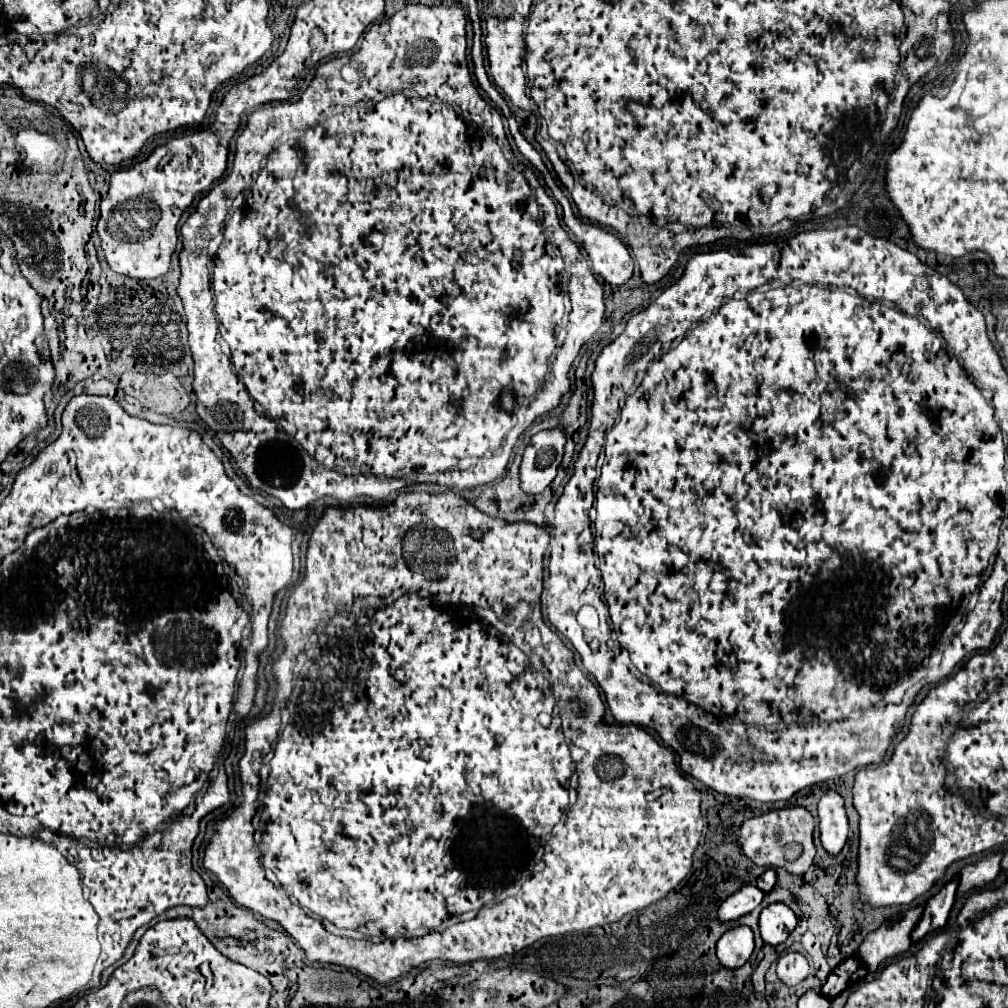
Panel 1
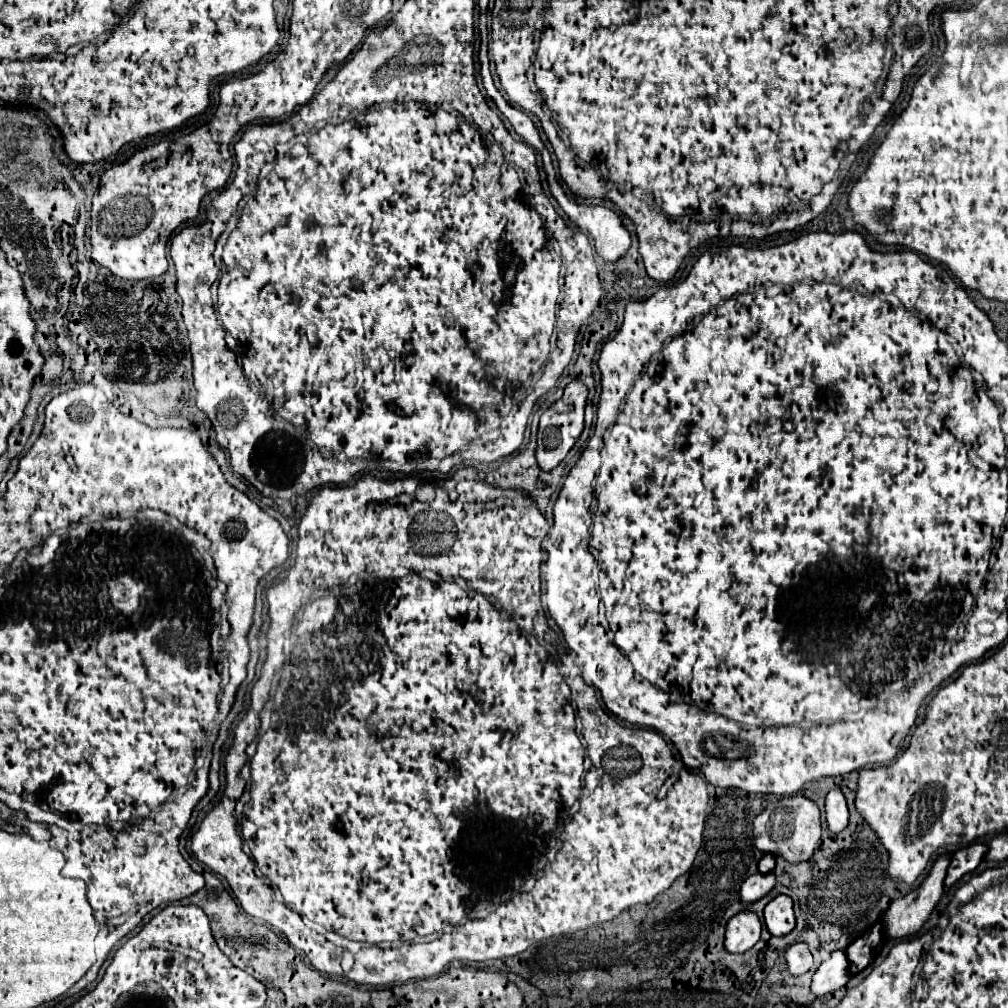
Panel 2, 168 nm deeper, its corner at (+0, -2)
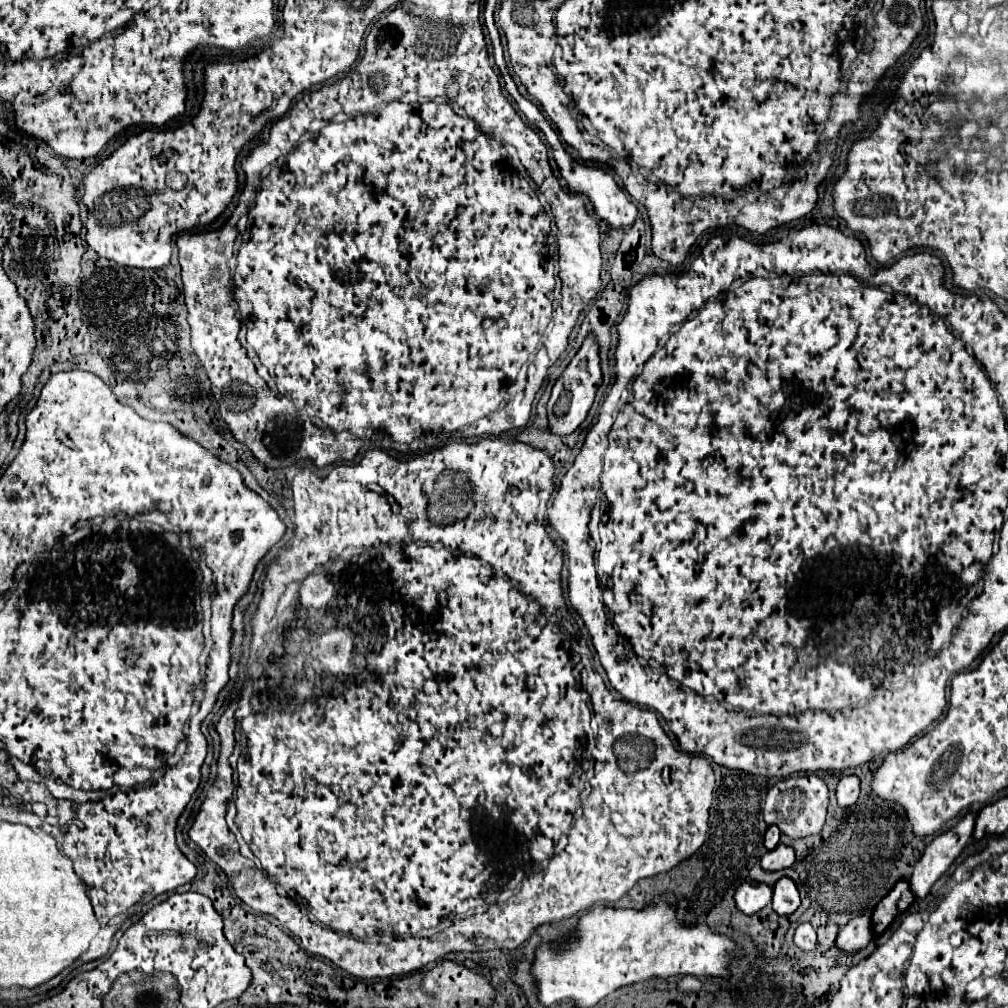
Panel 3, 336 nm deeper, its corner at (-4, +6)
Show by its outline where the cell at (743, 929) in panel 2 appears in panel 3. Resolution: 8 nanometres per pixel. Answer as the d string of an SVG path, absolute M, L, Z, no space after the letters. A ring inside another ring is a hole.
M744 882L738 892L734 894L736 900L736 908L746 914L746 916L754 916L756 912L760 912L766 904L770 904L772 900L772 888L760 882Z

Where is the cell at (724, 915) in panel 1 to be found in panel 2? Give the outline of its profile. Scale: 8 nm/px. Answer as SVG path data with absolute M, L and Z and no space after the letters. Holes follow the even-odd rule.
M756 872L754 876L750 876L742 888L740 888L740 898L742 902L756 902L760 900L764 894L768 894L776 884L776 876L774 872L768 872L766 876L762 876L760 872Z

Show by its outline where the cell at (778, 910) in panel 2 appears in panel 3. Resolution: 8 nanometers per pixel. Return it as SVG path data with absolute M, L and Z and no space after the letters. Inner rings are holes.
M780 878L774 884L774 896L772 896L772 908L780 916L790 916L800 906L798 888L790 878Z

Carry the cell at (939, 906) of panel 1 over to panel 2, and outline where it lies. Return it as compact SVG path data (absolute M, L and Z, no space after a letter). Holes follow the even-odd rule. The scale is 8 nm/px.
M970 844L968 848L960 848L954 852L948 876L946 876L946 888L950 888L954 882L958 882L966 872L972 872L984 858L986 854L986 844Z

